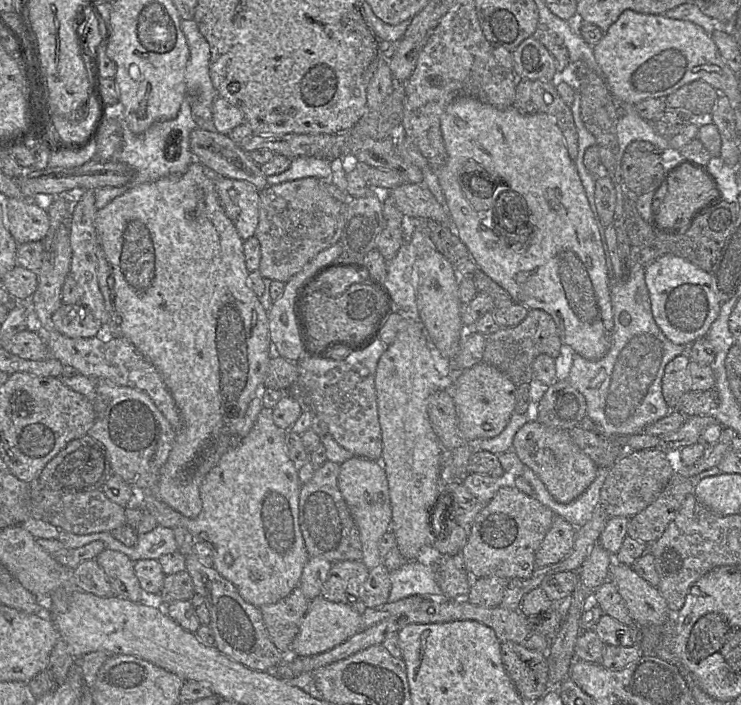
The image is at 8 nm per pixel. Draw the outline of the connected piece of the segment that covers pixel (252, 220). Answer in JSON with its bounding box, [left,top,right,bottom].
[215,176,260,239]

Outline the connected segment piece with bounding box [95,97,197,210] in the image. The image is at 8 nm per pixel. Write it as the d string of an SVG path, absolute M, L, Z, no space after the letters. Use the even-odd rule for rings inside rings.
M185 97L181 103L180 110L174 119L155 122L144 133L134 134L122 121L122 145L114 153L111 161L120 161L128 164L133 175L130 181L119 187L101 187L95 191L95 207L102 209L116 197L125 193L128 189L146 182L155 182L167 175L181 175L188 166L195 161L189 147L189 134L197 127L192 117L192 105L189 97ZM175 133L181 133L181 142L169 141Z

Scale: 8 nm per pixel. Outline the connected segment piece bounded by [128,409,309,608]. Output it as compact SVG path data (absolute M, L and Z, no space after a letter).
M262 409L250 432L242 438L239 445L225 452L204 477L199 487L202 508L195 518L183 516L152 493L135 491L134 500L128 505L150 513L160 526L172 529L183 527L188 530L194 542L200 542L211 550L212 567L235 586L246 602L258 608L276 603L289 595L299 585L303 567L309 559L298 520L301 486L298 466L287 455L284 433L284 430L274 424L271 410Z

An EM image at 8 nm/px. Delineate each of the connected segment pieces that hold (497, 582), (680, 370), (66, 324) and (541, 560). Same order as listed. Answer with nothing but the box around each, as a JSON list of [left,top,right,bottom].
[[465,576,509,607],[662,354,691,410],[51,303,104,338],[536,515,576,567]]

